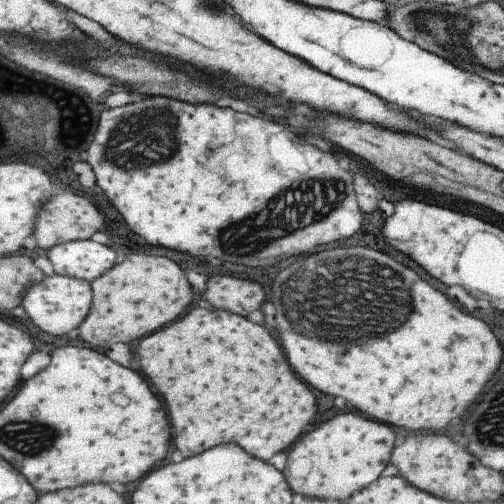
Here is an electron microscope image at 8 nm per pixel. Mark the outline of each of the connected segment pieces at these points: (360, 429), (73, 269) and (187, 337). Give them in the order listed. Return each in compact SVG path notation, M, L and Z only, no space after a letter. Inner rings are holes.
M351 412L337 415L299 440L298 445L289 452L289 460L283 472L285 476L289 476L291 488L299 494L341 500L377 480L381 470L389 462L393 440L395 436L385 424L367 420Z
M90 239L69 241L48 250L55 274L94 280L107 274L117 264L117 252Z
M195 308L193 316L189 312L165 330L147 336L139 346L139 364L167 404L169 418L173 420L173 438L177 438L177 448L185 458L225 442L237 442L251 456L269 460L273 454L289 448L315 416L313 396L291 370L273 334L229 310Z

